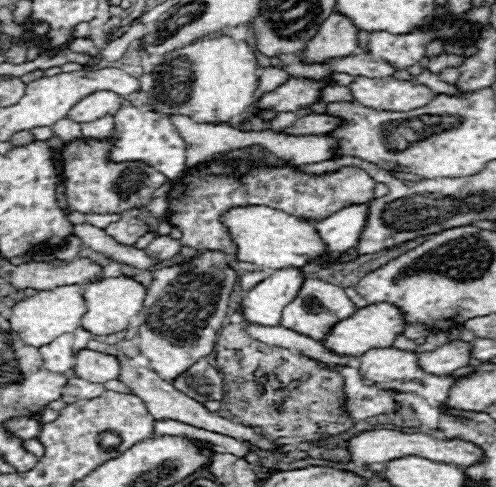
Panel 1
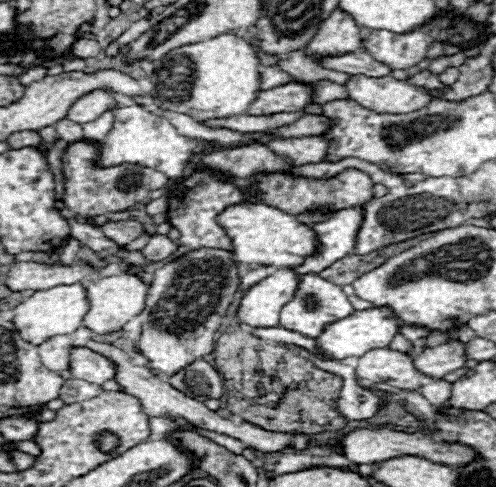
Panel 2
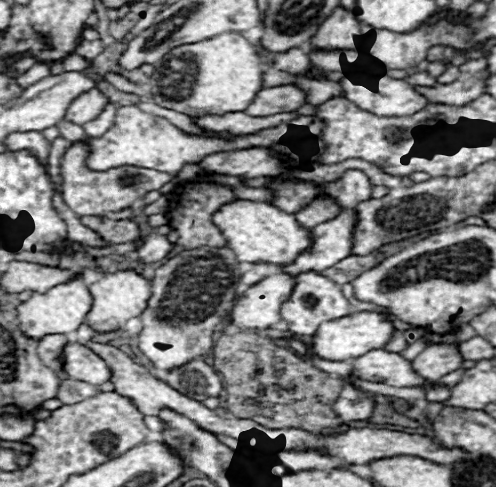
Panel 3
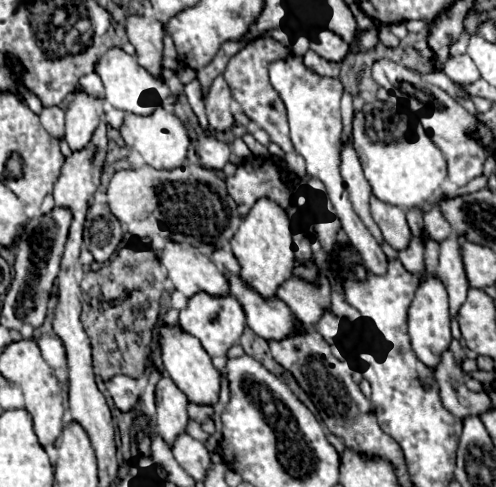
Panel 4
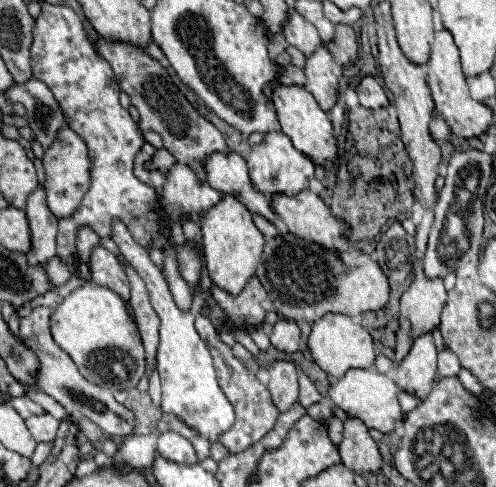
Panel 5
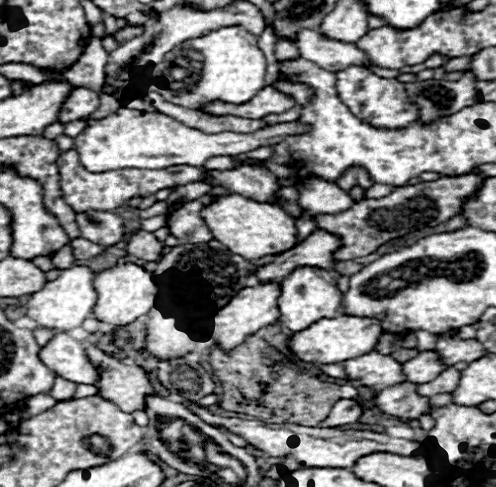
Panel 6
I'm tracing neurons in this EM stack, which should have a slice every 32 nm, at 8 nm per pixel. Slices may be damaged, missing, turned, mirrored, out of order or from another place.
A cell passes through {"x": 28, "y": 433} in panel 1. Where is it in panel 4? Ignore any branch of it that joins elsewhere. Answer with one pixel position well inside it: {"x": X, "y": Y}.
{"x": 0, "y": 74}

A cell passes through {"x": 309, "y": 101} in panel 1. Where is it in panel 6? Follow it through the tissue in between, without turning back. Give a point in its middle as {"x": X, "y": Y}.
{"x": 271, "y": 101}

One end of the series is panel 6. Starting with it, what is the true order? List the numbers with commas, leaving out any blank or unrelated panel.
6, 5, 4, 3, 2, 1

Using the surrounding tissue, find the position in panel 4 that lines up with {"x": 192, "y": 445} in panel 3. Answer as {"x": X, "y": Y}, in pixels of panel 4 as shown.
{"x": 39, "y": 253}

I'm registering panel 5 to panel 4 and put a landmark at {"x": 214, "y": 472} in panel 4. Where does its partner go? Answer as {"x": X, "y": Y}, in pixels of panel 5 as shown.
{"x": 274, "y": 13}

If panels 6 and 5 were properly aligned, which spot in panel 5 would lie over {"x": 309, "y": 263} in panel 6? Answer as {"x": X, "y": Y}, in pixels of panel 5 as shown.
{"x": 245, "y": 179}

